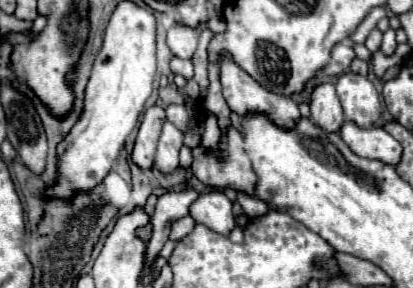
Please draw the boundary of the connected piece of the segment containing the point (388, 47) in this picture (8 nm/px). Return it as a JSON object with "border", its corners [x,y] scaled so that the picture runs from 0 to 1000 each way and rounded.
{"border":[[[942,101],[927,115],[927,156],[923,156],[927,191],[952,191],[956,184],[956,101]]]}

